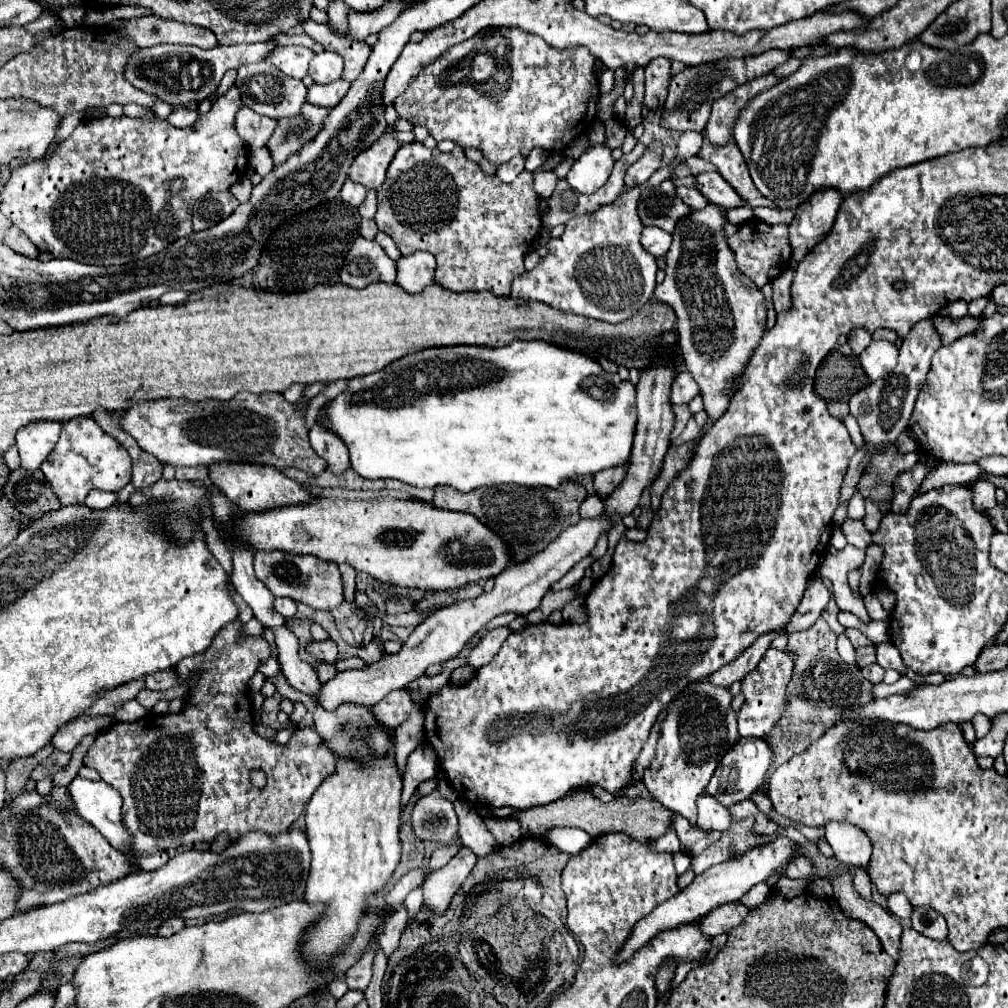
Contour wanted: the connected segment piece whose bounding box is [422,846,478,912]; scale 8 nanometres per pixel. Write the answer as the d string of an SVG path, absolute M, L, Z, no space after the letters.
M462 846L460 852L444 868L432 872L432 876L424 882L424 904L430 910L444 912L452 896L458 892L458 888L464 884L464 880L476 866L476 862L478 856L470 852L470 848Z

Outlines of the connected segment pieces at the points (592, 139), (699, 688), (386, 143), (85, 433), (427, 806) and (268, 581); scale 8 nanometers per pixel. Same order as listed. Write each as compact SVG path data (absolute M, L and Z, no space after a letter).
M596 120L592 132L588 132L588 142L588 150L574 162L566 176L568 184L582 194L592 194L602 188L614 166L612 150L606 144L604 126L600 120Z
M708 680L690 684L670 706L662 724L662 734L656 748L656 758L644 770L642 782L650 796L664 808L684 816L696 824L696 798L706 788L718 760L732 744L740 740L736 730L736 712L730 710L728 688L714 688Z
M394 130L382 136L368 150L360 152L350 166L348 178L362 184L368 190L378 190L384 184L384 174L400 144L394 140Z
M74 418L62 426L62 436L54 450L42 462L40 470L52 484L54 494L60 498L62 506L84 502L88 490L100 488L106 492L116 492L130 482L132 462L128 452L108 436L92 418Z
M438 790L422 796L412 812L412 828L420 840L448 844L458 836L458 820L452 802L444 800Z
M258 550L254 554L254 572L258 580L270 588L274 596L286 596L296 602L304 602L314 610L332 610L344 600L344 584L338 566L328 560L320 560L310 554L292 554L282 550Z

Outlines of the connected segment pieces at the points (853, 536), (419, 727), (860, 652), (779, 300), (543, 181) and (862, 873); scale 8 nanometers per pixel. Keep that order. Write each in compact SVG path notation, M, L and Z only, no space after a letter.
M846 520L842 524L842 532L844 532L848 544L852 544L852 546L856 546L860 550L870 546L870 542L872 542L870 532L864 528L864 524L860 520Z
M414 710L404 724L396 728L396 744L394 744L394 758L396 758L396 768L400 774L404 774L406 768L406 758L410 752L424 742L424 712Z
M872 644L870 646L862 646L862 648L856 648L856 664L860 668L868 666L870 662L874 662L874 658L876 658L876 654L874 654L874 646Z
M786 270L772 280L772 304L776 312L784 312L786 308L790 308L790 284L792 270Z
M552 171L537 173L534 178L534 190L540 198L548 199L553 194L557 181Z
M866 866L858 870L856 878L854 878L854 888L856 892L866 898L866 900L872 900L872 892L870 892L870 878L868 878L868 872L866 872Z

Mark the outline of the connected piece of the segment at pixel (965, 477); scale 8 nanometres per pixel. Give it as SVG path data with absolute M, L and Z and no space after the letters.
M938 464L934 476L922 482L920 492L940 488L942 484L974 484L978 478L986 476L978 464Z

